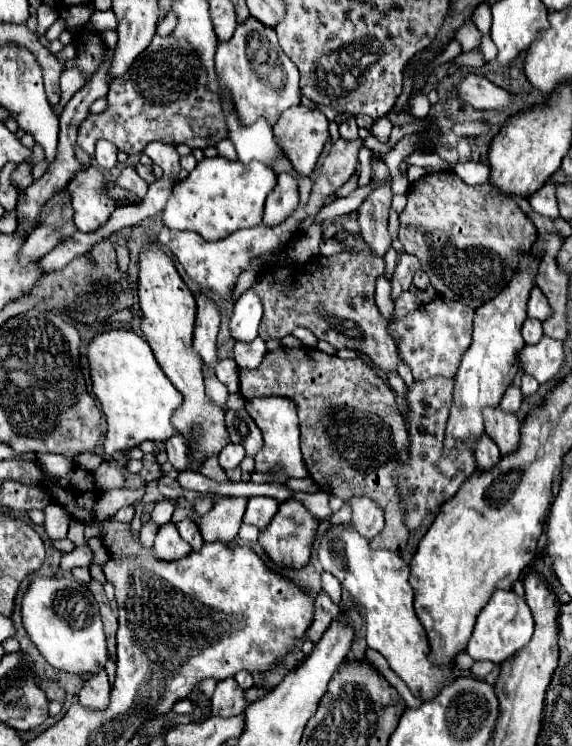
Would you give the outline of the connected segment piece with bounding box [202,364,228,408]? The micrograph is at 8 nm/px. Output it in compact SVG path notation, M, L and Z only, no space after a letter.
M206 364L202 368L204 368L202 372L204 372L204 382L206 382L206 396L214 400L216 404L220 404L222 408L226 408L226 396L228 396L226 386L216 376L210 376L210 372L206 372Z

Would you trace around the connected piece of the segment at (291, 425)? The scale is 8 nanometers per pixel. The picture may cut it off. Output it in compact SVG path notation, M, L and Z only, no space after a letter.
M256 398L246 402L246 410L252 416L252 420L258 424L258 428L264 434L264 446L262 452L256 456L256 470L258 472L268 472L274 466L280 466L290 478L306 478L306 466L300 454L300 432L298 432L298 416L296 416L296 406L288 398Z

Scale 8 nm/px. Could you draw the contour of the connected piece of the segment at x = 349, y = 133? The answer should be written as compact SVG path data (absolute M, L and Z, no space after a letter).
M348 116L348 120L344 120L340 124L340 136L344 140L356 140L358 138L358 126L356 126L356 120L354 116Z

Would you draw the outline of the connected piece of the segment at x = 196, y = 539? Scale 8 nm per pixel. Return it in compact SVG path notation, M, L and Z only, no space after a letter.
M180 520L180 522L176 522L176 528L178 528L180 536L192 546L192 550L202 548L204 540L202 540L202 536L198 536L198 524L194 524L194 520Z

